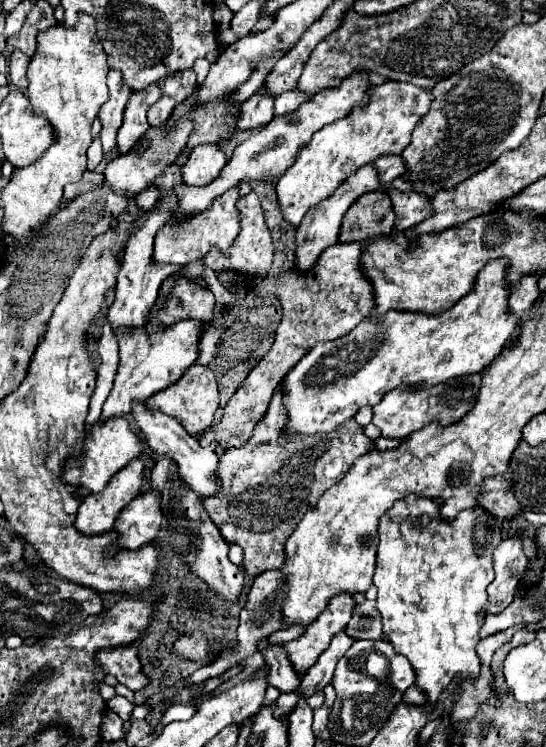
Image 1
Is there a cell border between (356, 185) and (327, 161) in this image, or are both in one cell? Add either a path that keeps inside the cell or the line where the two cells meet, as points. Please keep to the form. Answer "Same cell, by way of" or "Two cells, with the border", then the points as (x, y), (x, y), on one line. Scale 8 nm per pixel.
Two cells, with the border (306, 215), (312, 207), (322, 203), (329, 196), (334, 195), (338, 191), (338, 187), (346, 182), (349, 176), (354, 175), (359, 168), (375, 162)

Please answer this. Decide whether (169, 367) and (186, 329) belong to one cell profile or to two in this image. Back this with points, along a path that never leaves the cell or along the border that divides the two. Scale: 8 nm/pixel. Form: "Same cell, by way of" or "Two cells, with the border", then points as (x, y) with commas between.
Same cell, by way of (176, 346)

